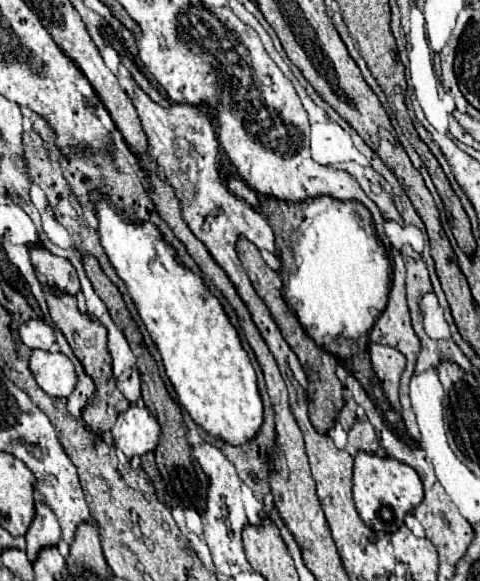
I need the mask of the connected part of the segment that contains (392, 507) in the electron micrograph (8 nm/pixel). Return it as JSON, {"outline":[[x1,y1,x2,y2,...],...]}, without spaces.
{"outline":[[364,450,356,452,356,456,354,456,354,486,352,486,352,492,354,492,356,510,362,516,362,520,366,522,366,526,370,526,372,530,384,530,384,532,396,532,404,524,404,516,408,512,412,512,424,498,420,476,416,474,416,470,412,466,408,466,408,464,396,460,396,458,390,458,390,456,380,458,378,454,364,452]]}

